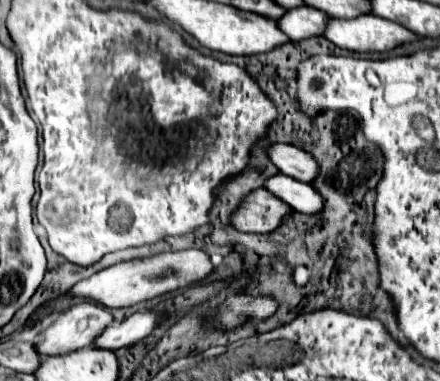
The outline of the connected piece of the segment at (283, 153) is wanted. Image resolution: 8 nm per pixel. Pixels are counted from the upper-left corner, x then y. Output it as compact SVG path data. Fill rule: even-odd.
M272 144L268 148L268 156L286 176L292 176L300 182L314 182L318 178L318 162L306 150L290 144Z

